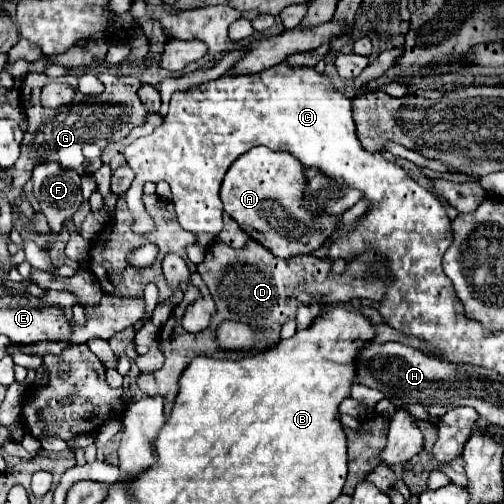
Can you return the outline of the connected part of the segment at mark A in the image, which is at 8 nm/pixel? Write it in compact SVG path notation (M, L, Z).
M258 145L230 165L220 187L220 199L224 203L224 211L240 225L242 231L266 245L276 257L288 259L292 255L312 253L318 249L334 233L338 219L334 215L308 215L308 211L300 207L304 179L304 167L300 167L292 155Z

